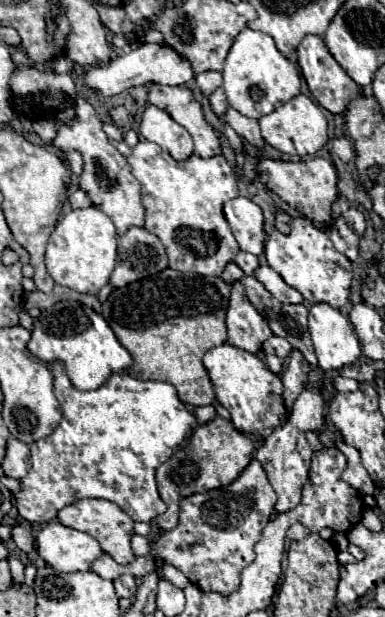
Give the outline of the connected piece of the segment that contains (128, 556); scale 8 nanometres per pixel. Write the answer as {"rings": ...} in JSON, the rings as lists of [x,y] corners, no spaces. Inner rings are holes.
{"rings":[[[78,499],[76,503],[60,509],[58,519],[62,525],[84,531],[94,539],[98,539],[102,551],[106,551],[116,563],[128,565],[136,559],[130,545],[130,539],[134,535],[134,519],[122,507],[116,507],[116,503],[108,503],[106,499]]]}

